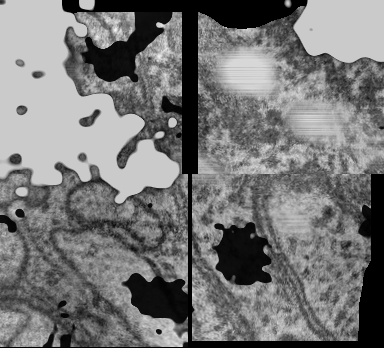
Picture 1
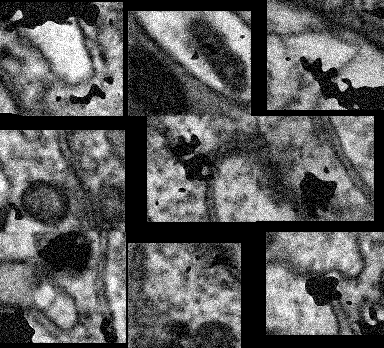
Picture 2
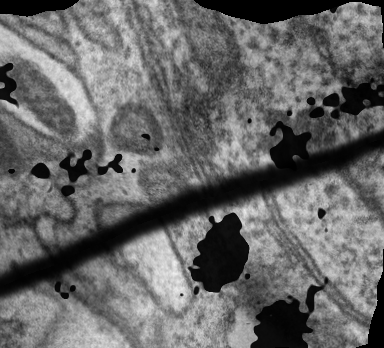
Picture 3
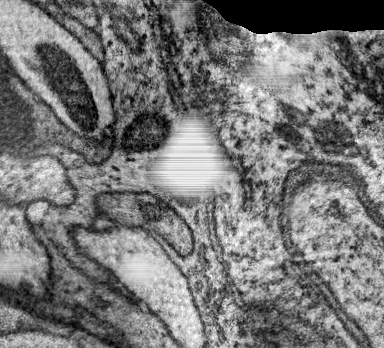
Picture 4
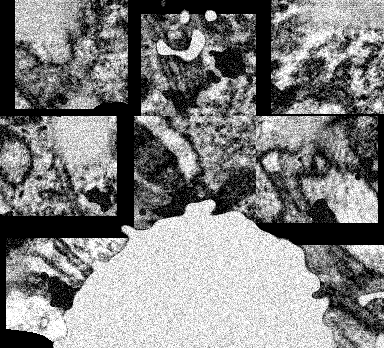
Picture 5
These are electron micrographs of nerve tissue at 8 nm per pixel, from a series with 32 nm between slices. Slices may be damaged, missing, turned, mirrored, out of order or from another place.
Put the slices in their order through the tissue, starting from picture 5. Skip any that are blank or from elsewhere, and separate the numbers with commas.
5, 4, 3, 2, 1

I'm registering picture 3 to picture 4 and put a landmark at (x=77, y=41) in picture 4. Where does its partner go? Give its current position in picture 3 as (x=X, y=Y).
(x=40, y=48)

